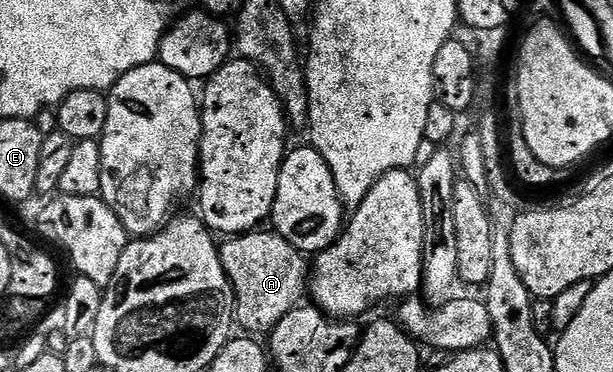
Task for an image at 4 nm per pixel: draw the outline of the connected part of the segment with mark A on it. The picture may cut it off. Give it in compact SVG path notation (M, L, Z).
M275 231L264 232L232 235L225 240L228 241L225 245L219 246L220 262L232 285L234 321L248 335L271 334L274 326L301 304L300 296L303 293L305 296L310 281L310 265L305 254L286 243Z

